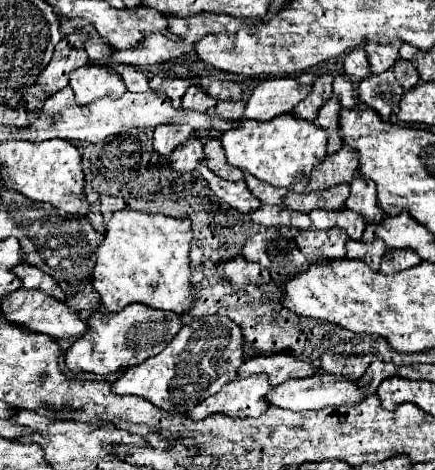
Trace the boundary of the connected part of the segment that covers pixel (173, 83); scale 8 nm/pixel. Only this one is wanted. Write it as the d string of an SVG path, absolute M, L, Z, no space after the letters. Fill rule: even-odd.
M155 76L155 78L149 80L151 90L165 94L171 100L173 108L181 108L181 98L191 84L193 84L193 80L189 82L189 80L183 80L183 78L159 78L159 76Z

